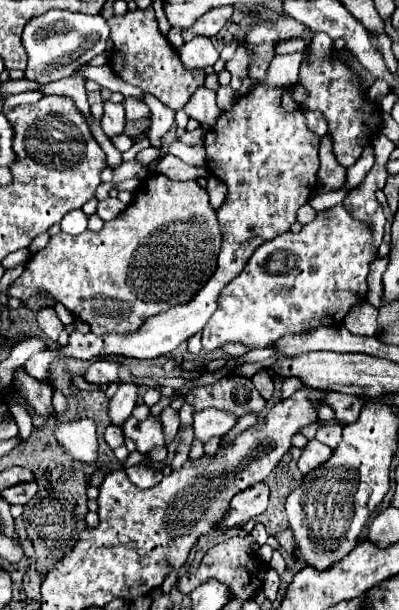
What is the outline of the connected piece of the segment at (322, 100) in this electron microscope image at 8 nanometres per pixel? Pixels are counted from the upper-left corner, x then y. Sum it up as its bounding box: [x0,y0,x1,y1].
[299,32,381,168]

